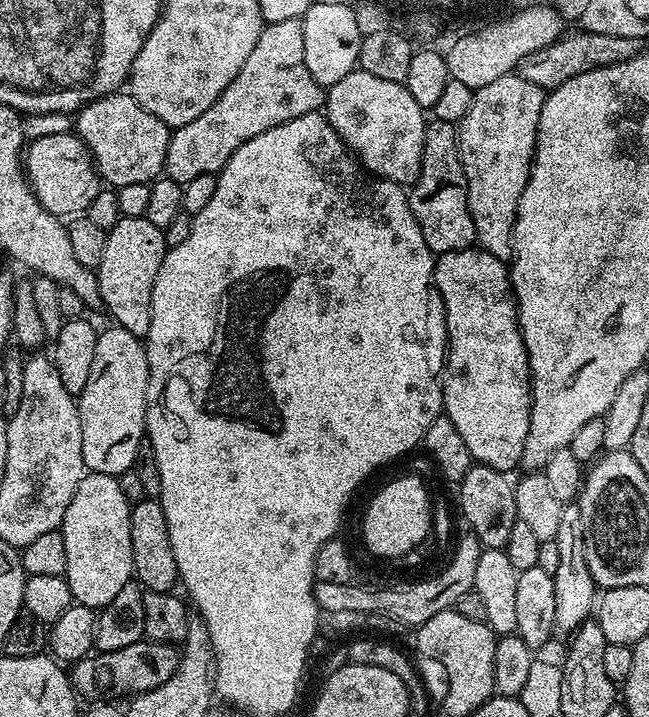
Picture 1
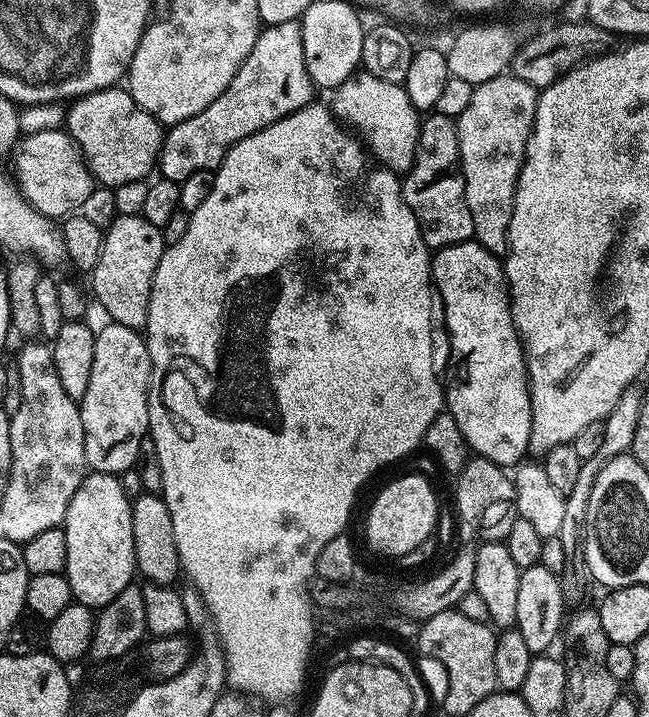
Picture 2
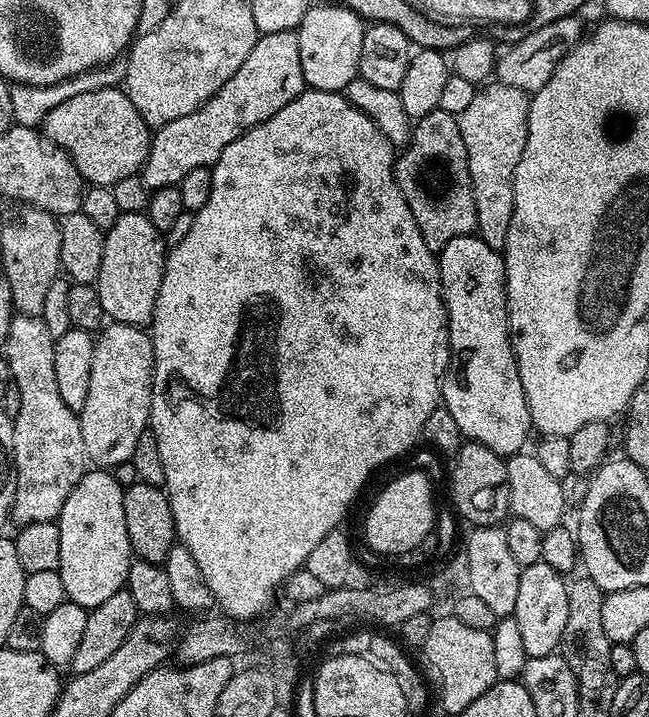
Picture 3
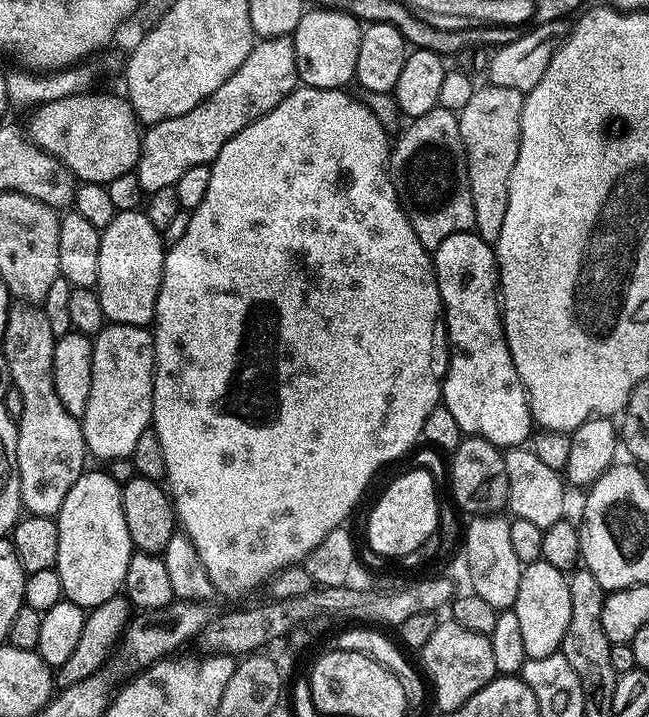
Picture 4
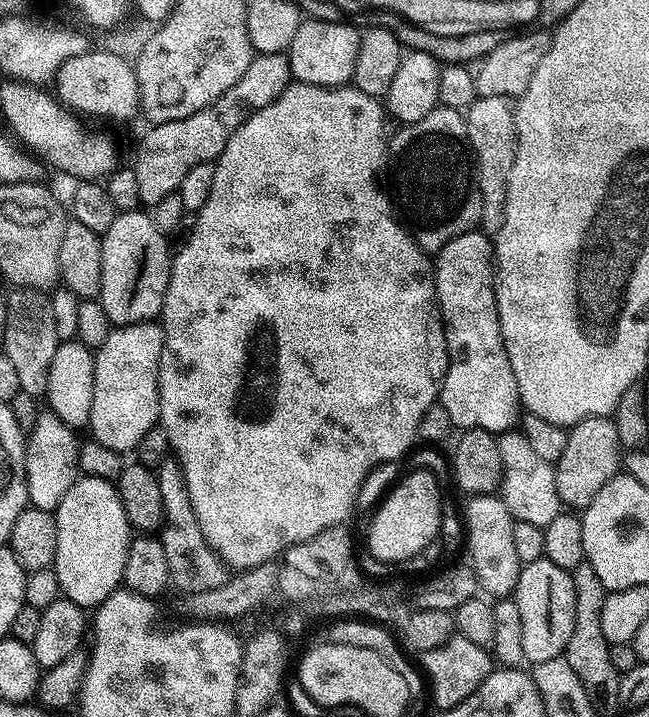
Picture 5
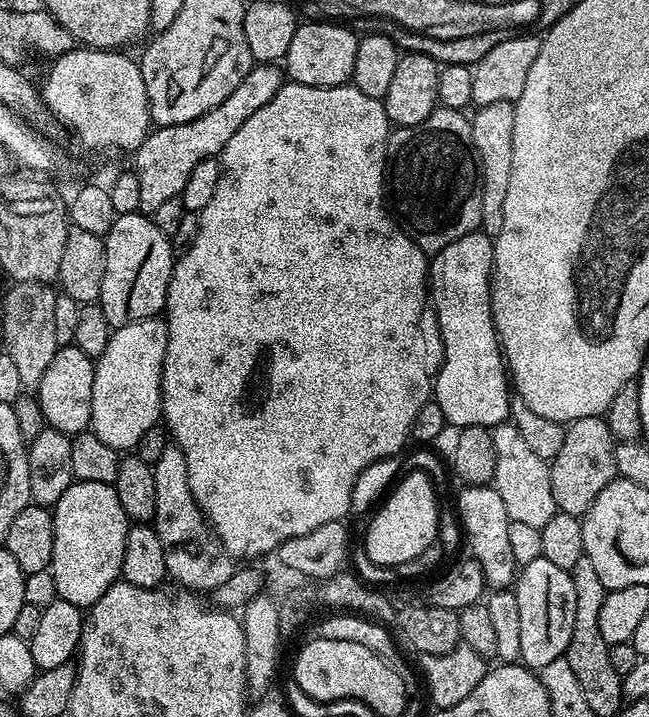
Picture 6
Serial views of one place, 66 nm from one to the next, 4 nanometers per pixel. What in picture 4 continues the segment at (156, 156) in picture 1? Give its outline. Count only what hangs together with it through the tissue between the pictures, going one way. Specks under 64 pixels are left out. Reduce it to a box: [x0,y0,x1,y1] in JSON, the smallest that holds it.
[26,94,142,185]

